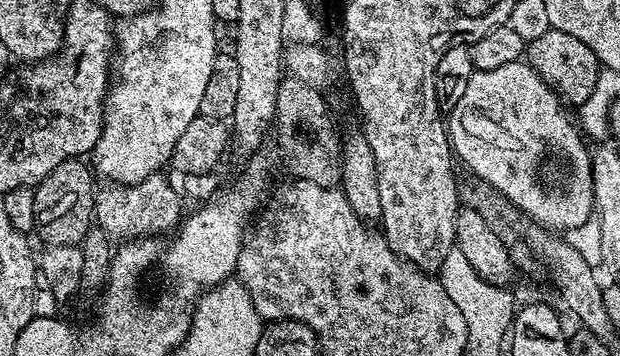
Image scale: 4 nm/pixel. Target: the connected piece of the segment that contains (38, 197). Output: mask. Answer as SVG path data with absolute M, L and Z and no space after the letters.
M67 158L58 168L50 172L35 187L34 212L36 213L35 233L40 233L44 244L51 246L81 245L87 230L94 225L96 190L92 186L93 171L87 161Z

